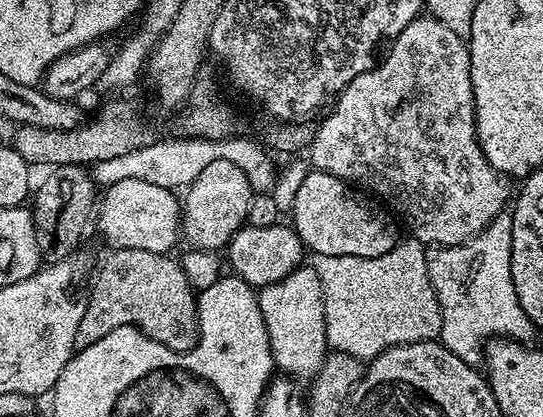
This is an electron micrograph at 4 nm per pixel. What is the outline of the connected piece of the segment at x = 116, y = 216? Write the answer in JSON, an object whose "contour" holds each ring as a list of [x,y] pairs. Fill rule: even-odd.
{"contour":[[[129,177],[106,187],[94,223],[100,226],[100,235],[109,243],[109,248],[146,249],[166,255],[182,235],[182,203],[175,190]]]}

